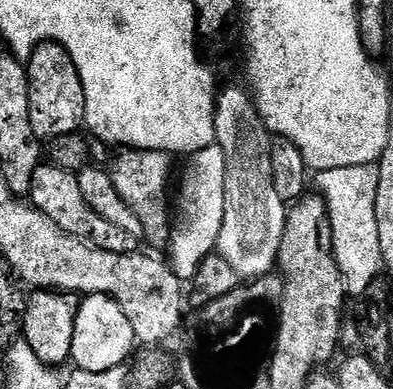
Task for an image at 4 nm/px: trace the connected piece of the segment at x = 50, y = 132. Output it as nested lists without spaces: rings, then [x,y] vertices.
[[[56,43],[39,45],[30,55],[27,68],[31,91],[31,131],[35,131],[35,135],[45,143],[78,132],[85,123],[83,79],[79,79],[79,71],[68,51]]]

